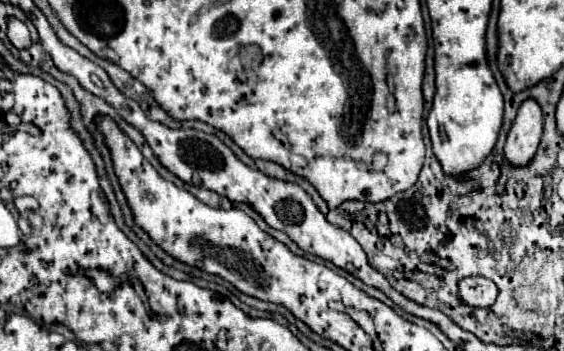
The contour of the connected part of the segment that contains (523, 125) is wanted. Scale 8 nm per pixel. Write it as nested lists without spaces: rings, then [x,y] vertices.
[[[526,99],[518,109],[504,147],[504,155],[512,167],[526,167],[534,159],[542,137],[542,123],[540,105],[534,99]]]

